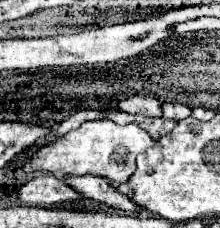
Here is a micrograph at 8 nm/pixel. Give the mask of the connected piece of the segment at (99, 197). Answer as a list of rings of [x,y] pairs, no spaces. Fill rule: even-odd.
[[[84,174],[84,176],[66,176],[64,178],[68,186],[72,186],[78,194],[82,194],[84,198],[90,198],[90,200],[96,200],[96,202],[102,202],[106,206],[112,206],[112,208],[118,208],[118,210],[126,210],[126,212],[132,212],[132,210],[138,210],[138,206],[124,194],[120,194],[114,186],[108,184],[106,178],[102,176],[94,176],[94,174]]]

